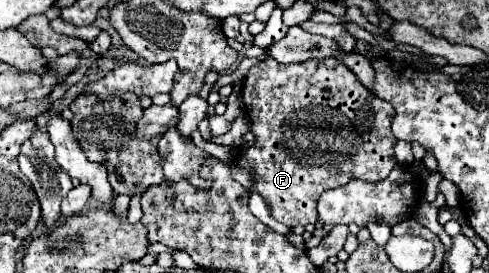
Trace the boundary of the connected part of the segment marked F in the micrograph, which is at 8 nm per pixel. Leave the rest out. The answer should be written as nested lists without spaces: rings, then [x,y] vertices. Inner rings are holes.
[[[272,57],[259,61],[242,83],[242,101],[252,121],[256,143],[250,149],[238,149],[236,165],[252,175],[254,183],[248,191],[260,193],[270,203],[272,217],[290,229],[318,221],[316,203],[326,189],[342,187],[350,179],[368,183],[382,181],[398,163],[394,157],[396,137],[390,129],[392,105],[376,99],[376,95],[372,95],[336,57],[290,64],[278,63]]]

